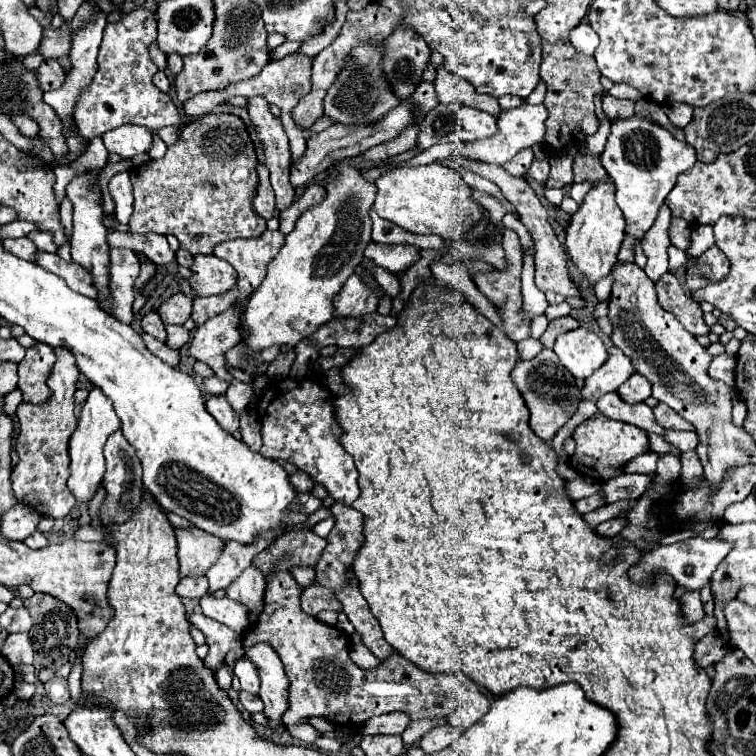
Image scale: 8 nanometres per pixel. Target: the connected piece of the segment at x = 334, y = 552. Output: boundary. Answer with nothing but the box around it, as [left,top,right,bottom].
[315,501,395,659]

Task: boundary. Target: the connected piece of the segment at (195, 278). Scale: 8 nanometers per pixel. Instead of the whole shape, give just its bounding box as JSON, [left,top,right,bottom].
[189,255,235,295]

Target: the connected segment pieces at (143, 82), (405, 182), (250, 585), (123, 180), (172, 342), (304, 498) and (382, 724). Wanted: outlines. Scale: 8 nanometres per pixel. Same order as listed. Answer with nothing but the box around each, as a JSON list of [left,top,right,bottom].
[[75,7,183,141],[373,163,483,241],[227,567,265,625],[107,173,133,223],[165,325,191,349],[297,493,323,513],[361,711,411,735]]

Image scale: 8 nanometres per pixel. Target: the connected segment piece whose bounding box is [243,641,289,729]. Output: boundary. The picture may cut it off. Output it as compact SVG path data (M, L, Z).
M265 641L245 647L245 659L249 659L259 675L259 697L265 703L265 715L269 717L269 727L281 725L281 715L287 707L287 687L289 679L285 675L283 663L273 647Z

